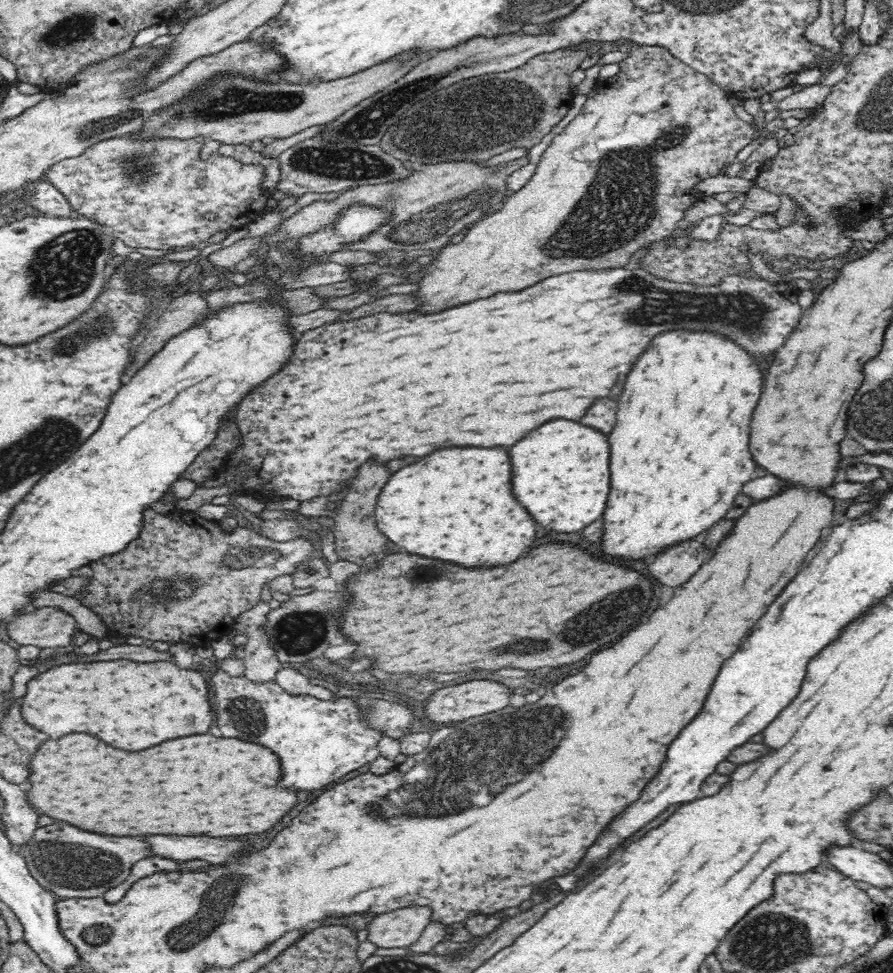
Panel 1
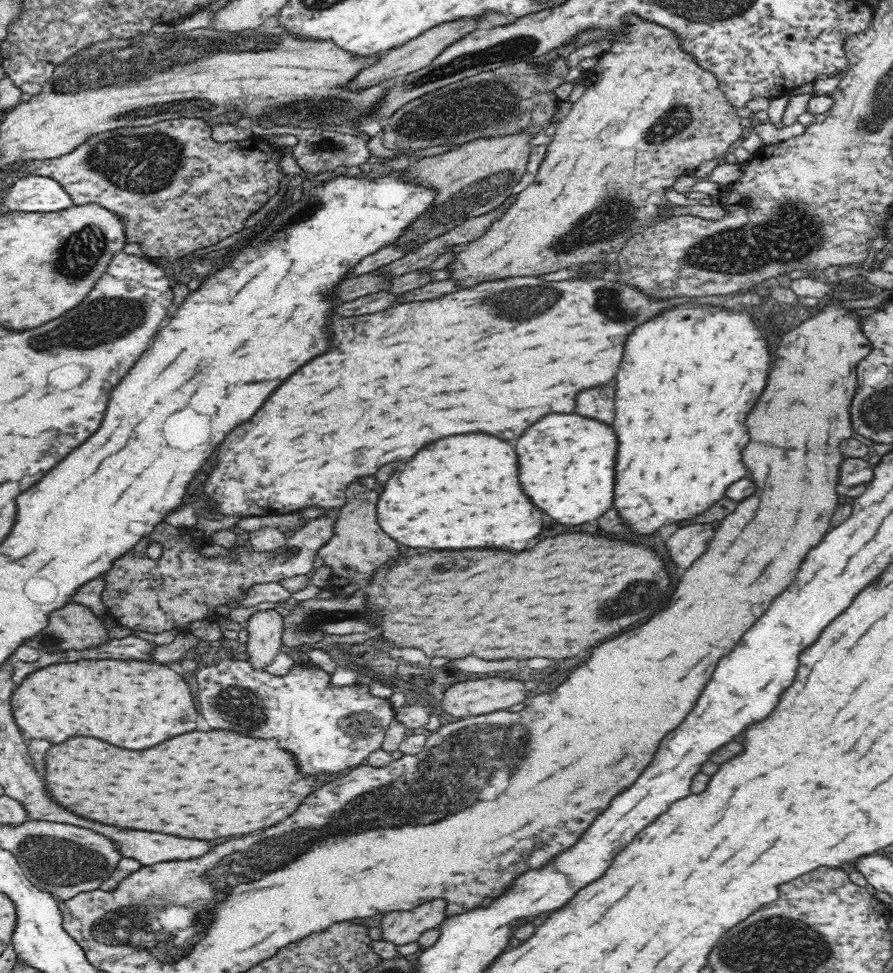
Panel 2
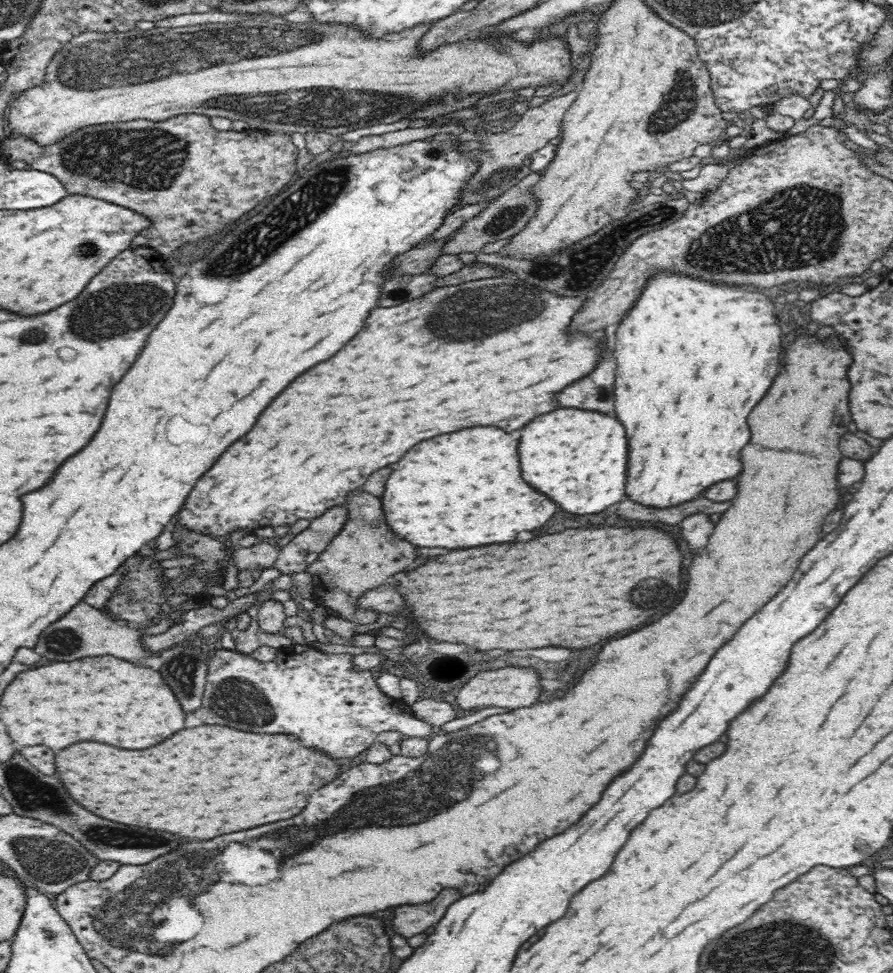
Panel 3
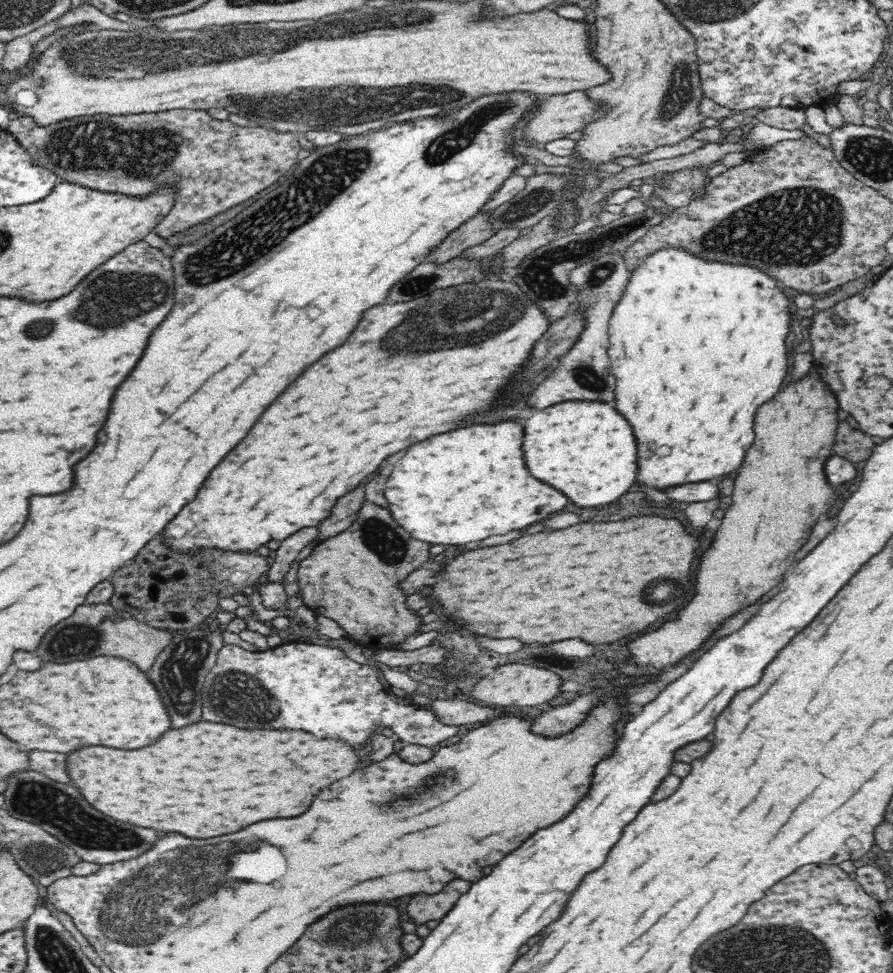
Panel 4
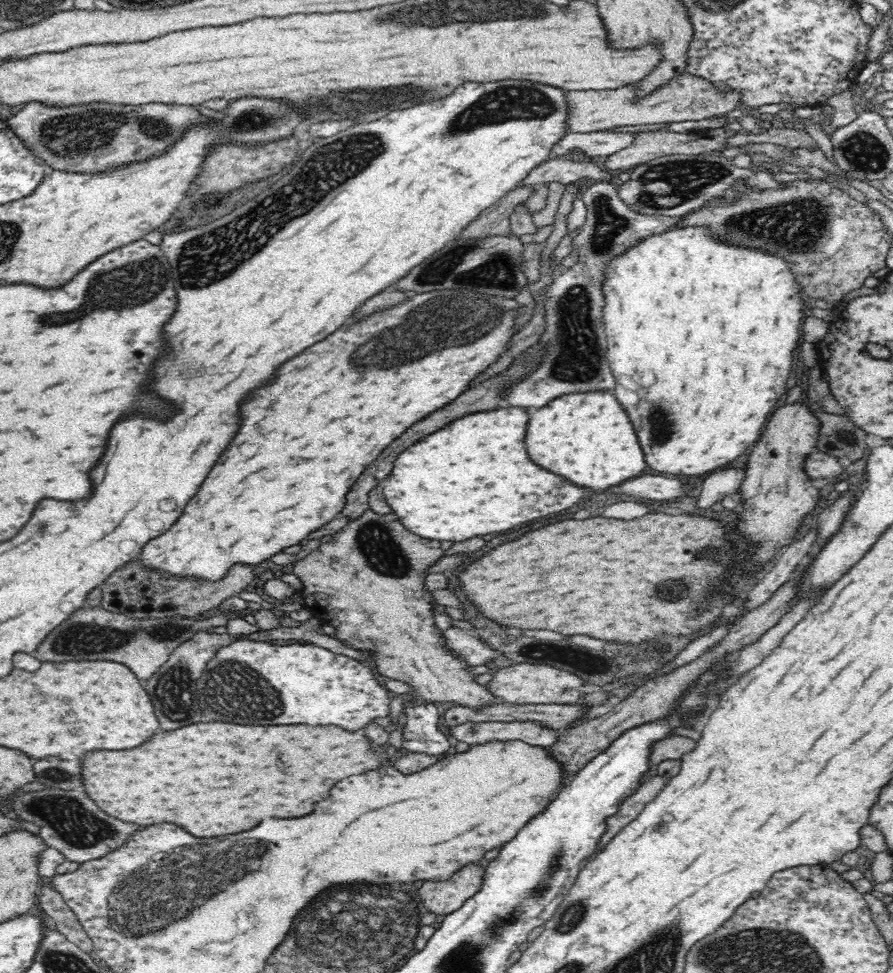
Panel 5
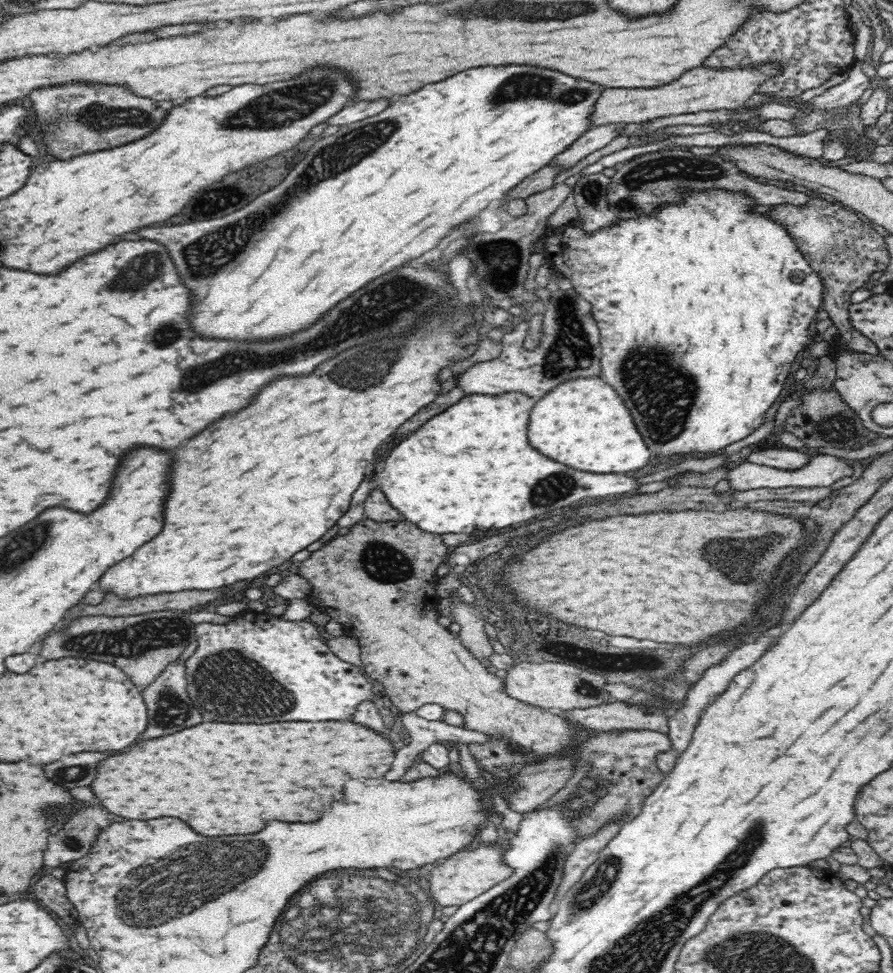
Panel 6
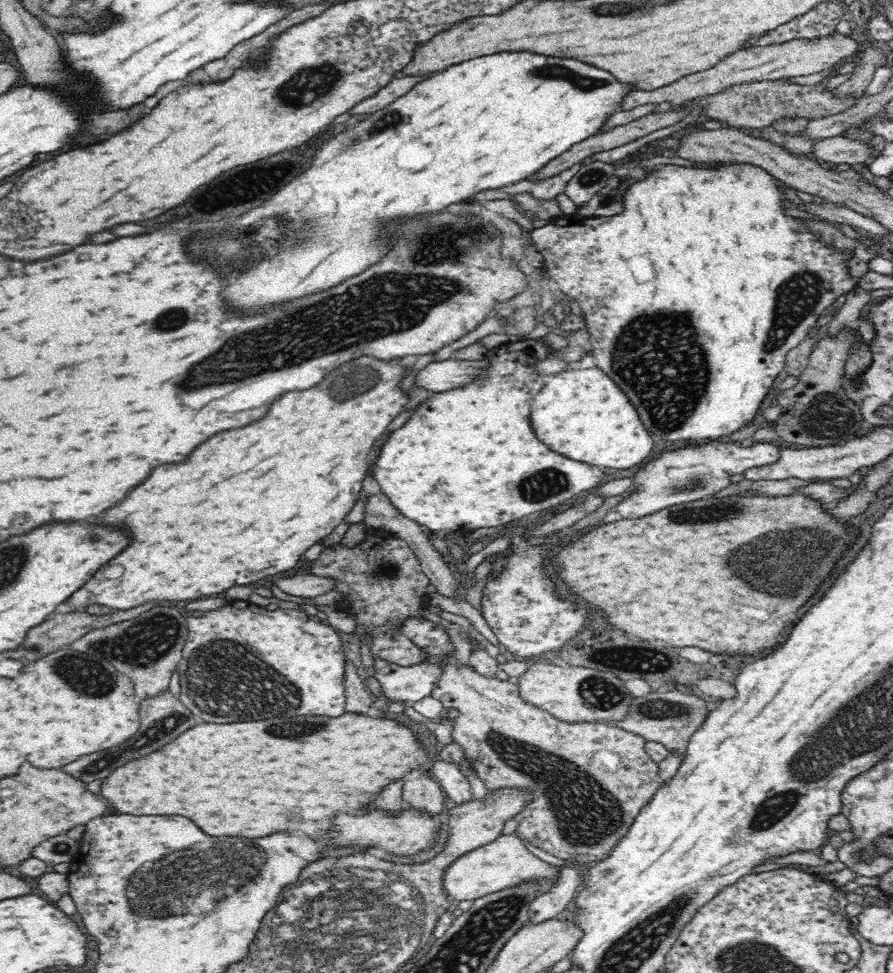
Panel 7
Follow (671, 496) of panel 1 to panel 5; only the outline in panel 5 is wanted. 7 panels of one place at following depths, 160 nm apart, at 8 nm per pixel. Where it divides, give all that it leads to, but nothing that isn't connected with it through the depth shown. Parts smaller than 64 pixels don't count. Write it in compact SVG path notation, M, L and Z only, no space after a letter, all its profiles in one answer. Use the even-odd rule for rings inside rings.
M705 224L700 226L677 226L668 228L658 234L650 234L646 238L636 240L632 246L628 246L624 252L616 254L610 262L606 262L606 268L602 270L602 293L604 293L604 306L602 306L602 321L608 343L607 363L616 378L614 394L620 400L620 404L626 408L632 424L636 426L636 434L640 438L642 450L646 454L646 462L652 470L664 472L664 474L684 474L684 476L696 476L698 481L708 472L715 472L716 468L732 462L744 454L748 446L752 446L762 430L762 424L766 422L768 414L778 404L780 396L786 392L786 380L793 366L794 350L797 348L800 338L802 315L806 308L804 303L803 286L796 280L796 274L790 272L790 264L786 258L772 256L770 252L752 250L743 244L728 244L718 242L710 236Z

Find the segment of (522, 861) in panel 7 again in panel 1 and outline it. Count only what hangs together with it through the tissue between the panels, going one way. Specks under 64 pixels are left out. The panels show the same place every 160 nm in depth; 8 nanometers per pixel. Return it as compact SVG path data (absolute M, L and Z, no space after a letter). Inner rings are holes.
M412 906L374 916L367 924L367 940L380 948L409 947L432 922L431 916L428 906Z

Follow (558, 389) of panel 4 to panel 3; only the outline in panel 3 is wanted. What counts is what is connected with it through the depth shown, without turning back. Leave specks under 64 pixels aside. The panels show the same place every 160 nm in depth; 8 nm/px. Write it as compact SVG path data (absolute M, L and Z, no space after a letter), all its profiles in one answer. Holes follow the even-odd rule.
M606 348L598 366L580 382L572 382L566 390L558 394L558 404L564 408L582 408L582 410L598 410L612 412L614 410L614 358Z

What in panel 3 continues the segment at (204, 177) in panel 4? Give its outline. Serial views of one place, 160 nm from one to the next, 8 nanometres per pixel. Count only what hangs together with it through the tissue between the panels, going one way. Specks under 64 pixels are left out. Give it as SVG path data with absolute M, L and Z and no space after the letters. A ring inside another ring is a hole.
M176 114L170 118L154 122L142 118L130 120L128 122L106 122L106 124L90 124L90 126L80 126L76 130L72 130L70 134L66 134L52 142L42 146L34 142L31 138L20 134L17 138L11 140L3 140L3 148L6 151L3 156L5 160L24 160L32 166L34 170L44 171L51 174L63 182L64 188L69 194L86 194L94 198L102 198L105 201L116 203L118 206L126 206L130 210L135 210L151 220L151 225L144 229L141 233L142 236L148 238L146 246L153 248L159 252L163 258L172 255L172 252L179 246L186 244L186 242L196 242L204 236L210 236L218 230L222 230L224 226L233 224L234 220L238 220L240 216L244 216L246 212L250 212L254 206L258 206L262 200L269 199L278 194L296 172L296 158L299 154L299 149L294 146L292 137L287 133L274 133L269 131L259 131L256 129L249 129L245 131L230 130L216 130L210 123L210 117L205 114Z

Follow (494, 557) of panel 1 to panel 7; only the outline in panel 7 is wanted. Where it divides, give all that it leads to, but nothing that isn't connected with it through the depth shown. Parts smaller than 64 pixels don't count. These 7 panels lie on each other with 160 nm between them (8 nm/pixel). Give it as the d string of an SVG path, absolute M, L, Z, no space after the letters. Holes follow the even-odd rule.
M542 338L527 339L518 341L517 343L510 343L507 345L501 345L488 350L485 362L488 365L481 371L480 374L476 374L470 383L466 383L465 386L457 387L456 390L448 390L448 392L442 392L442 394L432 394L426 402L420 404L420 408L408 418L408 422L398 428L388 440L386 444L382 446L382 452L376 460L376 470L374 470L374 476L380 484L381 492L384 493L391 501L392 504L402 512L402 514L413 520L414 522L427 526L430 530L436 530L441 532L446 530L476 530L476 528L494 528L494 526L500 526L500 524L506 524L506 522L512 522L512 520L520 520L532 512L540 512L540 510L546 510L564 502L564 500L576 501L580 498L581 493L591 492L591 490L598 489L604 483L604 474L602 470L598 468L598 465L589 465L585 462L574 462L572 458L566 458L562 454L556 454L554 450L550 450L546 444L542 444L536 434L532 432L532 426L530 426L530 404L532 404L532 398L534 394L544 387L545 377L538 371L538 364L542 362L542 359L548 358L552 354L551 349L546 346Z

